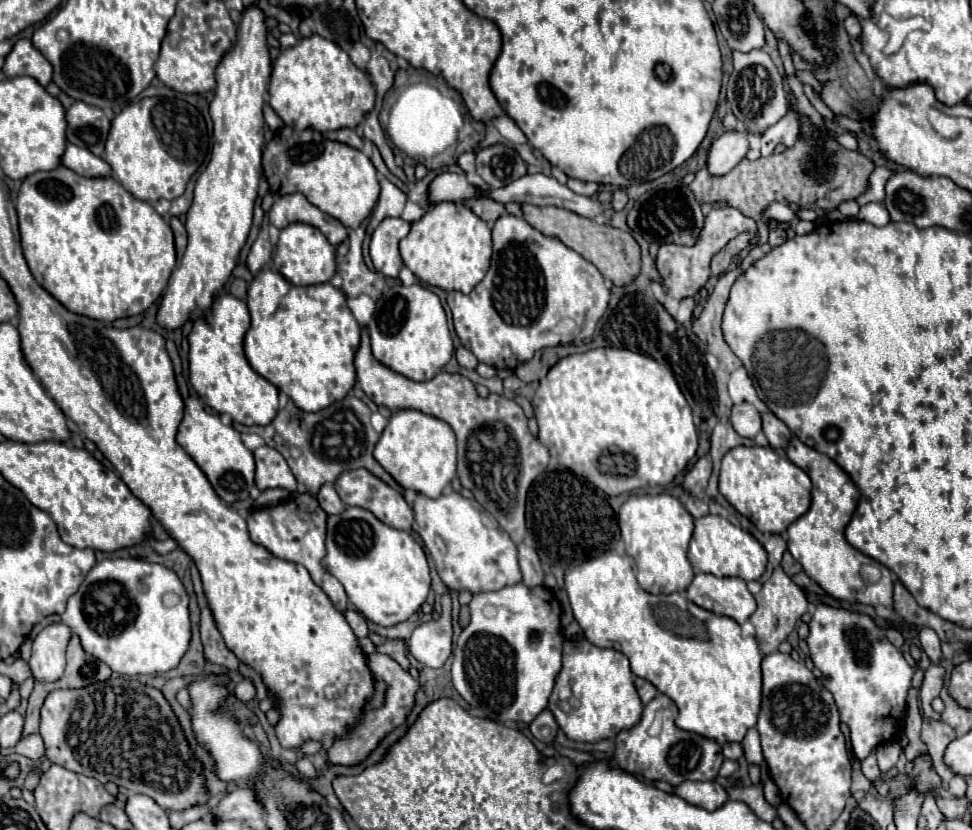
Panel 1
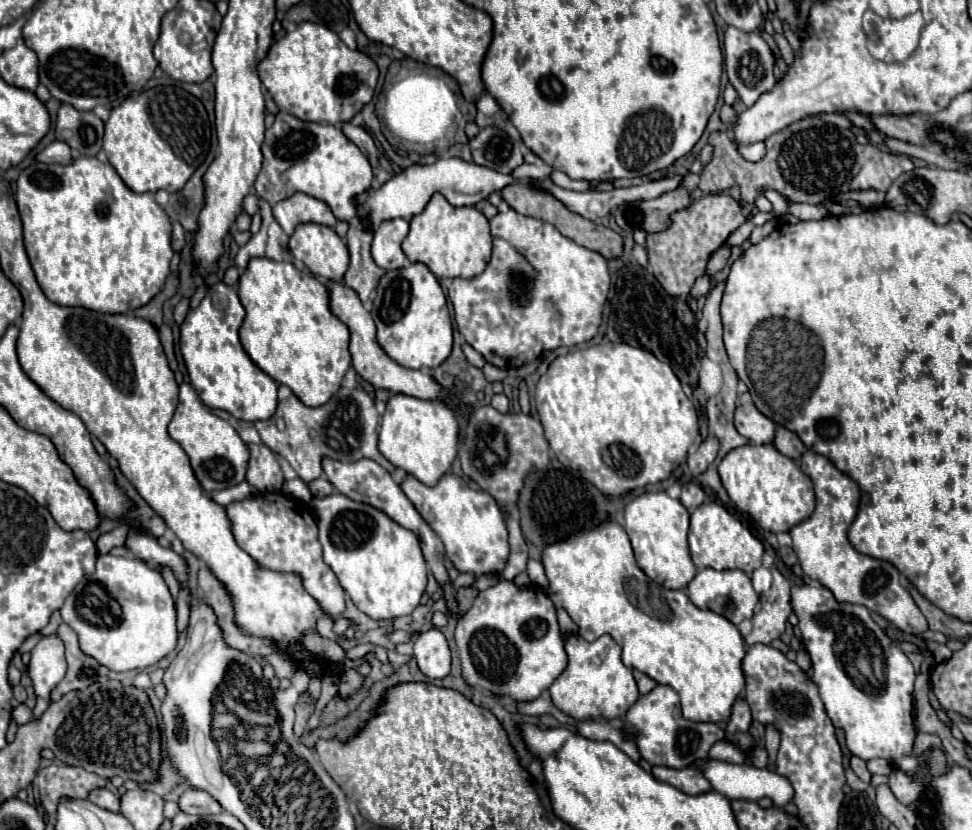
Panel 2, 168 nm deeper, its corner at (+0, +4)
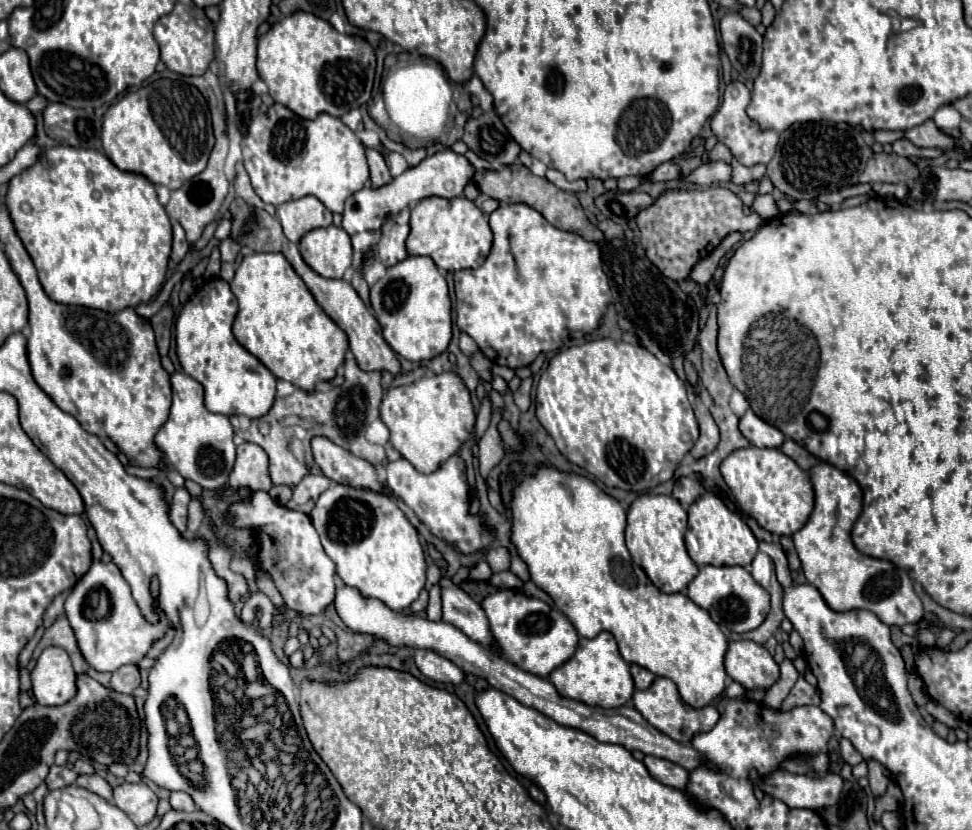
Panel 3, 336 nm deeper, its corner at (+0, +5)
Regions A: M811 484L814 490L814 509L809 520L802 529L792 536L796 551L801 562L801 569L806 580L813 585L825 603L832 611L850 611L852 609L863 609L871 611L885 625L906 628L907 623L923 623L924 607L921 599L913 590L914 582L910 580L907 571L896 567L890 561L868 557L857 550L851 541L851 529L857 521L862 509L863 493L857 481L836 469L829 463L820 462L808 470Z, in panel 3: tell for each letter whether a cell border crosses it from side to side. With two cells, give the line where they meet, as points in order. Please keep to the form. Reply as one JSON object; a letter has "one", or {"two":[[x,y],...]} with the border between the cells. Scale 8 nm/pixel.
{"A":"one"}

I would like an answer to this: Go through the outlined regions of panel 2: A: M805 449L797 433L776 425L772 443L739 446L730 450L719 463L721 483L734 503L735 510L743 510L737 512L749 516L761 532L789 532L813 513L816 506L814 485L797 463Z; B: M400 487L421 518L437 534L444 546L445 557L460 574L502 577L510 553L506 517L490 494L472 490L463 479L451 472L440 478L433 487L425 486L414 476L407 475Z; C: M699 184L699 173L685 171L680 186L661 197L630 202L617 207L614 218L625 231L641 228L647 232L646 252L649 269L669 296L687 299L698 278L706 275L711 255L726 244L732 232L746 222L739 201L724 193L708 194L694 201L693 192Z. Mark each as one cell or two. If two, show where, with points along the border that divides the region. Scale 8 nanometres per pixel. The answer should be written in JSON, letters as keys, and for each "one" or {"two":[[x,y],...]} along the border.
{"A":{"two":[[772,443],[776,449],[796,462]]},"B":"one","C":{"two":[[694,201],[687,207],[678,210],[670,218],[671,221],[665,229],[647,234]]}}

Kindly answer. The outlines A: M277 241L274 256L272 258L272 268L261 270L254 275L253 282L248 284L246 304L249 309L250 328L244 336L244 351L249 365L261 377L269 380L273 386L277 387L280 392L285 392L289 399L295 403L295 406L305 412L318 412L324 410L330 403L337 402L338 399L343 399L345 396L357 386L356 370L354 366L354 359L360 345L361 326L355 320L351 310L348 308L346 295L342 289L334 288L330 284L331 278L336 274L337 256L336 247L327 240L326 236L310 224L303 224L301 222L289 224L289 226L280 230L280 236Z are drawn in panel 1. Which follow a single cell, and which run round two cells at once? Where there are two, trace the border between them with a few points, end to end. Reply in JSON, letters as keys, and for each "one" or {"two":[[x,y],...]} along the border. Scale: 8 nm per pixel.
{"A":{"two":[[271,268],[274,268],[296,285],[329,282]]}}

